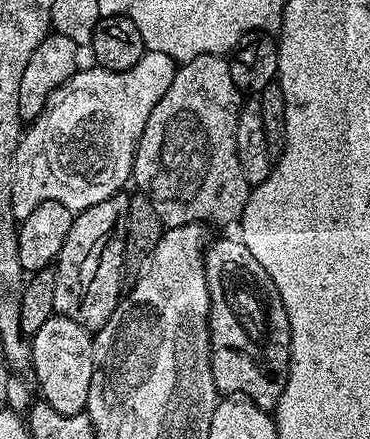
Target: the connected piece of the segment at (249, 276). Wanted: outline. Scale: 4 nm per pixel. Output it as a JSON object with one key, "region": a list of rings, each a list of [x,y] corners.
{"region":[[[239,238],[216,239],[207,244],[204,253],[204,268],[212,298],[212,311],[208,315],[208,329],[212,332],[212,372],[217,392],[224,397],[240,396],[263,411],[275,412],[282,391],[286,389],[292,334],[282,297],[266,269],[258,265],[254,253],[246,249]]]}

